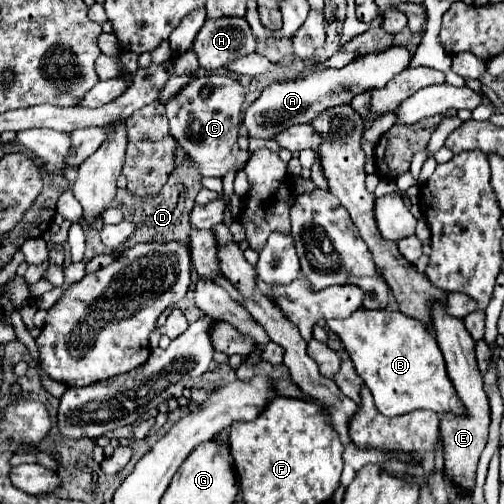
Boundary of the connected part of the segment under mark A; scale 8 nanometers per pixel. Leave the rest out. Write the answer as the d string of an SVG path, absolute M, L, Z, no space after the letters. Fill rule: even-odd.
M389 47L381 53L361 55L341 69L325 67L321 71L307 73L305 77L299 77L299 79L293 79L293 81L273 83L247 109L247 113L243 117L243 127L247 129L249 137L271 139L275 133L279 133L287 125L309 123L313 117L317 117L321 111L325 111L329 107L335 107L335 105L341 105L341 103L351 103L353 95L359 95L367 89L385 87L397 73L407 69L411 57L413 55L405 47Z

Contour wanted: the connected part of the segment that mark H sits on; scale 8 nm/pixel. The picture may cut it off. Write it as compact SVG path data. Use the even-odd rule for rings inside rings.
M221 17L215 21L205 21L193 43L199 65L207 71L215 71L255 53L255 47L257 39L249 23L241 17Z

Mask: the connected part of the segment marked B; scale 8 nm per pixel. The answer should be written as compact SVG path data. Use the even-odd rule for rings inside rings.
M359 309L347 319L329 319L327 327L339 335L359 377L373 393L375 405L385 417L397 417L417 409L465 415L465 405L461 405L453 389L435 335L417 319L405 317L401 311Z

